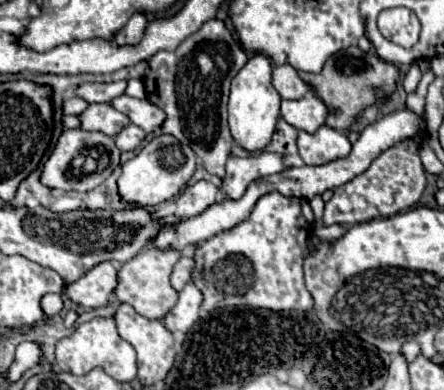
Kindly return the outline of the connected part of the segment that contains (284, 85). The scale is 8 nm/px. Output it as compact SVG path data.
M289 64L273 68L273 86L275 86L275 90L279 92L279 96L283 100L299 100L305 94L313 92L313 86L303 82L299 78L297 70Z

